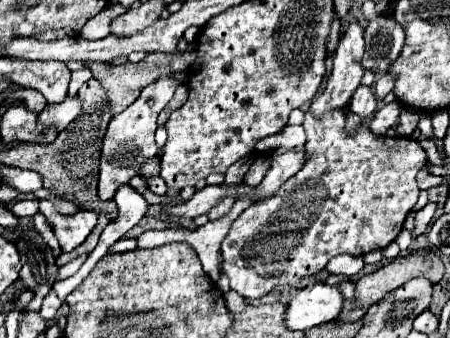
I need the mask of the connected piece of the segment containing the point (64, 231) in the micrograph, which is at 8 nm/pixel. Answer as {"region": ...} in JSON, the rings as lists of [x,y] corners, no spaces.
{"region":[[[36,199],[36,201],[40,203],[40,211],[48,219],[48,223],[52,225],[56,239],[58,239],[64,253],[78,247],[96,225],[98,213],[94,213],[94,211],[78,211],[76,215],[64,217],[64,215],[54,211],[54,205],[50,201],[44,201],[44,199],[42,201]]]}

